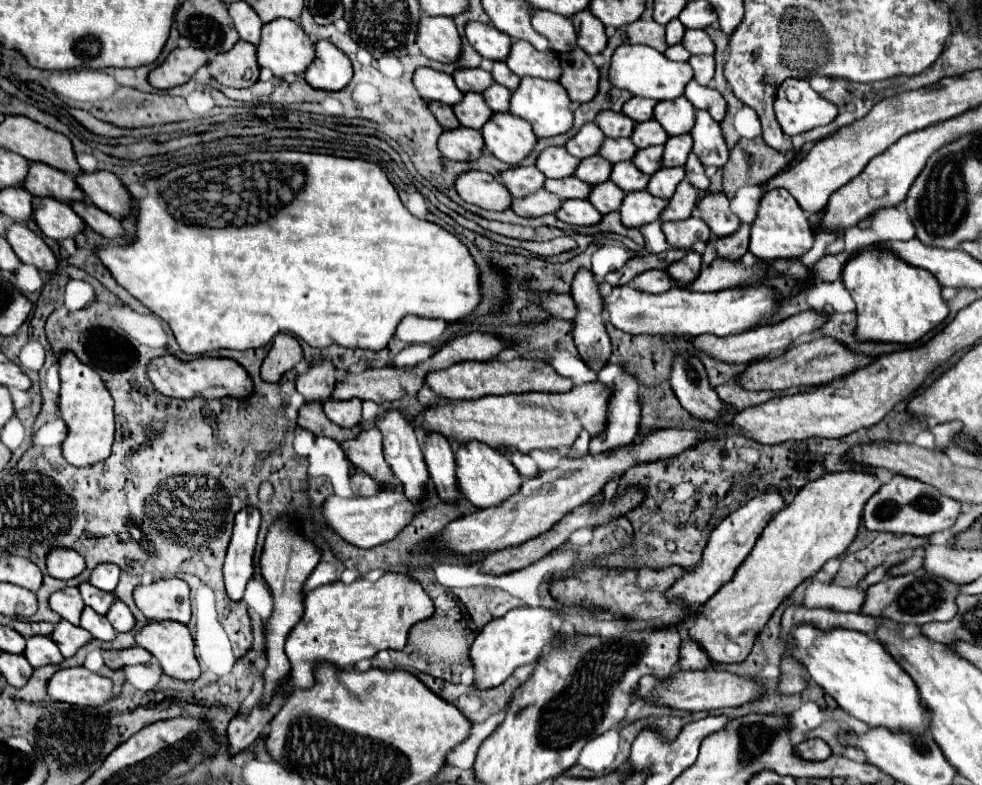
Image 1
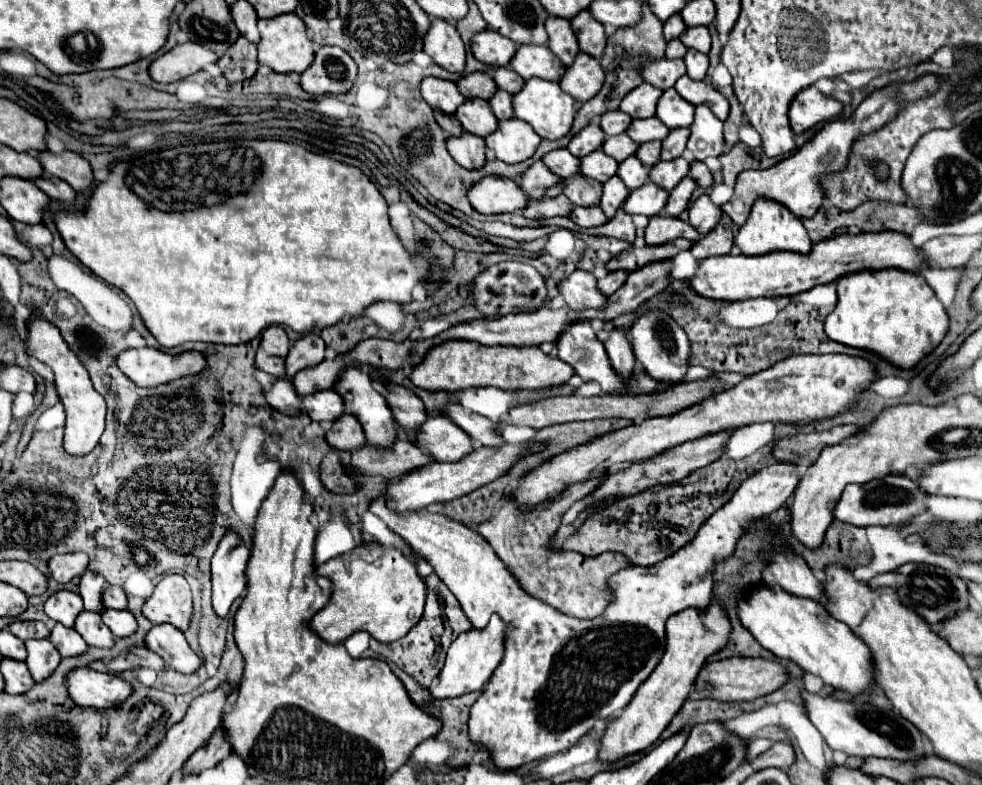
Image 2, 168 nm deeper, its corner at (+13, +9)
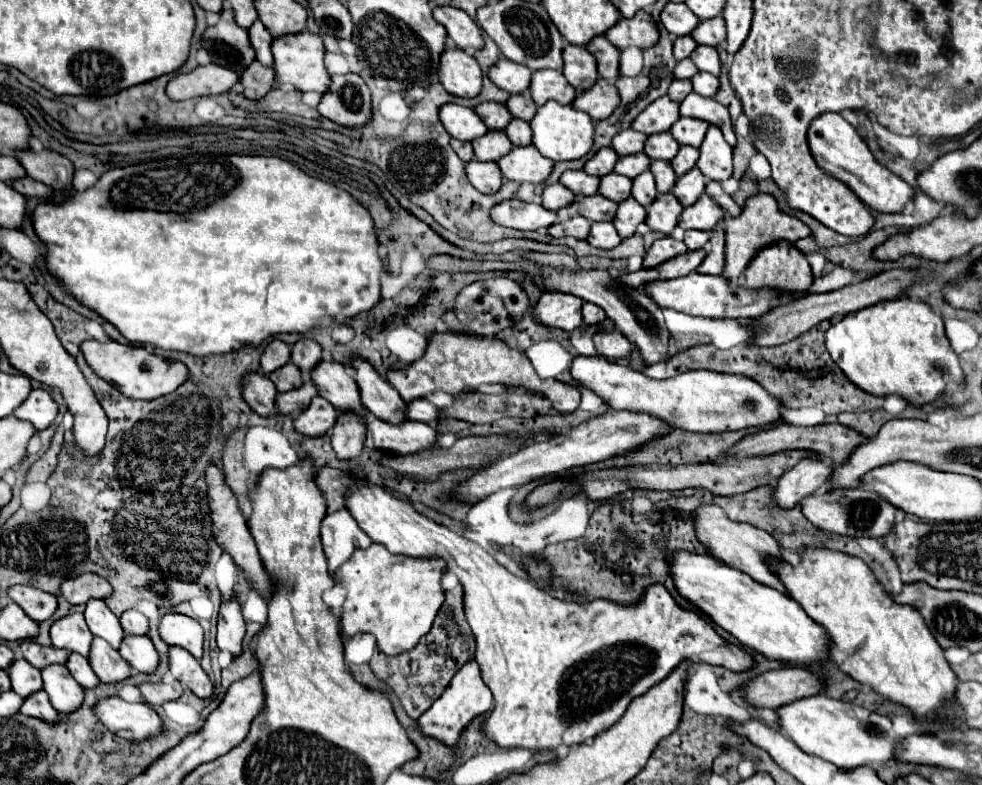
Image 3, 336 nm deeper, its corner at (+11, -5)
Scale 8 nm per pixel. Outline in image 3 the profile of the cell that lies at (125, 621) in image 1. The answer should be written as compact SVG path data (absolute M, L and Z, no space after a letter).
M125 636L125 644L121 644L119 654L143 674L153 674L159 666L159 654L149 638L141 636Z

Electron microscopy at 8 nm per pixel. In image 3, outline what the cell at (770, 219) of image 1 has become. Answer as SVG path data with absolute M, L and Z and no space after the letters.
M771 244L765 248L765 252L759 252L753 258L753 264L743 272L743 286L749 290L759 290L759 288L773 288L777 292L787 294L789 298L799 298L805 296L809 286L813 282L809 262L805 260L805 254L801 254L793 244Z

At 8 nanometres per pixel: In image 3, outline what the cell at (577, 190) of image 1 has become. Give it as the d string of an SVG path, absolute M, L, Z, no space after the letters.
M599 194L599 196L589 196L589 198L577 196L575 204L561 208L557 212L557 216L559 216L561 222L565 222L573 216L583 216L591 222L613 222L615 212L617 212L617 202L607 200L605 196Z

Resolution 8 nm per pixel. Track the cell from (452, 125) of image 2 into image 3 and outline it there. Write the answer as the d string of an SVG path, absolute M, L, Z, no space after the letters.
M451 140L451 146L453 146L453 150L457 152L457 156L467 164L467 162L471 162L473 158L475 158L475 152L473 152L473 148L471 148L471 144L469 142L461 142L461 140Z

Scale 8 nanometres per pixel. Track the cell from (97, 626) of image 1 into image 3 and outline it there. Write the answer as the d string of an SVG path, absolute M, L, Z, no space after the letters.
M101 638L93 640L93 656L89 656L89 664L99 676L99 680L105 684L115 684L131 676L129 664L121 658L119 652L113 652L113 648L109 648L109 644L105 644L105 640Z

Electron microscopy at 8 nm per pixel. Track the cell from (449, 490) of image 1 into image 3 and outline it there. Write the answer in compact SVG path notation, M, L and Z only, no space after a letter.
M353 356L351 368L359 386L361 404L369 414L381 420L391 420L391 424L399 424L401 420L405 420L405 416L401 416L401 408L405 408L405 402L401 400L399 392L387 380L383 380L365 358Z

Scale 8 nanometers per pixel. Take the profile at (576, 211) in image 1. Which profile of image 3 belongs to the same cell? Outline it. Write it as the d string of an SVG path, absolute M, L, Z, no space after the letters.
M611 222L593 224L587 242L589 242L591 246L595 246L595 248L611 250L611 248L615 248L615 246L621 244L621 236L617 234L617 230L615 230L615 226L613 226Z

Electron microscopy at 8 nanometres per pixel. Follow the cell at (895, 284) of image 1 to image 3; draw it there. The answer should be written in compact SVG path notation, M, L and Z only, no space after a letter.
M899 298L899 300L883 300L873 308L863 308L853 316L845 316L837 324L833 324L825 334L825 346L833 358L833 362L843 370L843 374L867 394L873 396L901 396L913 406L931 406L933 410L941 408L957 408L959 404L945 400L947 384L963 382L965 374L959 366L959 358L953 352L945 328L943 318L925 302Z

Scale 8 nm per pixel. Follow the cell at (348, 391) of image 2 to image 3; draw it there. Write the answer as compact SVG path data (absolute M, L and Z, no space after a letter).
M321 360L309 372L309 378L317 388L317 394L325 400L331 400L331 404L337 410L351 408L361 418L367 418L367 412L359 400L357 384L355 384L351 372L343 364L333 362L333 360Z

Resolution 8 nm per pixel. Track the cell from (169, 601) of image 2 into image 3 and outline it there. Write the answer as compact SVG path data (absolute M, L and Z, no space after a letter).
M165 614L159 624L161 638L167 640L169 646L181 646L191 652L197 660L203 656L203 628L197 620L185 614Z

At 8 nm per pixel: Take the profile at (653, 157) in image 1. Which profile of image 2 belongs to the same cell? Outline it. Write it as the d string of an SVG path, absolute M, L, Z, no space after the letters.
M651 140L639 146L639 150L635 152L635 156L643 162L643 166L651 168L657 160L659 160L659 152L661 152L661 142L659 140Z

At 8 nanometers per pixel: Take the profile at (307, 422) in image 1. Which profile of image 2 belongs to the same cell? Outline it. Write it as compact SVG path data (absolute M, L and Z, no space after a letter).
M287 378L277 380L273 384L273 388L269 392L265 392L265 398L275 410L279 410L285 416L299 416L301 414L301 410L299 410L301 398L297 396L293 382Z

